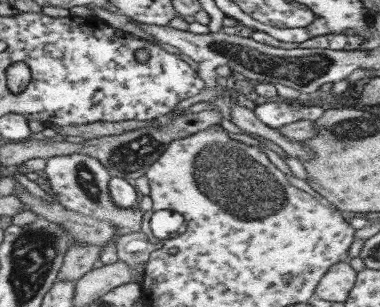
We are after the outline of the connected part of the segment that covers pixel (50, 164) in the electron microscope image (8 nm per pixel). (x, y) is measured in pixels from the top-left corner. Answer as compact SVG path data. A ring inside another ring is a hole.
M70 154L66 156L54 156L47 159L45 166L49 188L56 195L56 199L70 211L76 211L80 215L90 215L98 219L108 220L116 225L116 236L110 243L116 243L122 234L142 231L145 213L138 206L122 208L114 202L109 185L113 178L108 168L98 158L88 154Z

